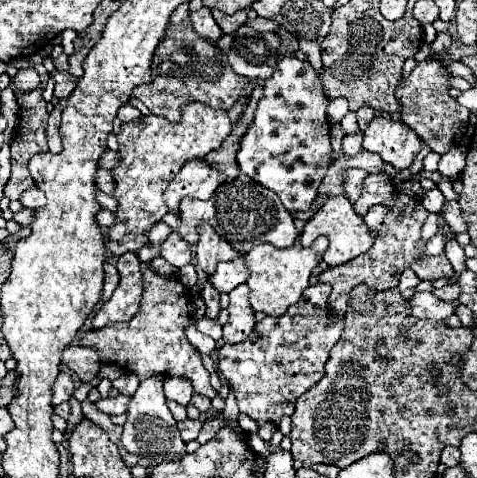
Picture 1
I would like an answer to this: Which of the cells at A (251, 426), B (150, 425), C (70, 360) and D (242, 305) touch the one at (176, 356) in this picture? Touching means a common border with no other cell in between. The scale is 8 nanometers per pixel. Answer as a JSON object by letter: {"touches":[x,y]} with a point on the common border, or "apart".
{"A":"apart","B":{"touches":[154,374]},"C":{"touches":[95,349]},"D":"apart"}

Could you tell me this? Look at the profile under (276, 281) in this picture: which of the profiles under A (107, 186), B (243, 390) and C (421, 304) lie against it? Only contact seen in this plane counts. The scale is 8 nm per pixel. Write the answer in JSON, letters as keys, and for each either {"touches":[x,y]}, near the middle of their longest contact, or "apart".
{"A":"apart","B":{"touches":[289,306]},"C":"apart"}

